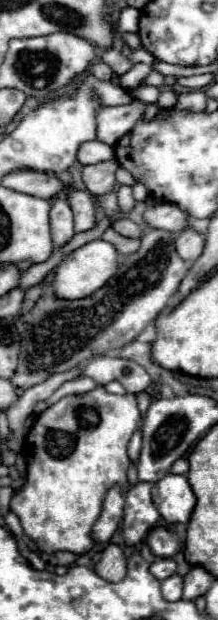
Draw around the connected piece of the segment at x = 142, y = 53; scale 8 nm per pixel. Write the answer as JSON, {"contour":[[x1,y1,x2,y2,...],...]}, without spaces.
{"contour":[[124,42,124,46,122,46,122,54,130,60,130,62,144,62,144,64,152,64,156,58,150,54,150,52,146,52,142,46,140,48,130,48,126,42]]}

